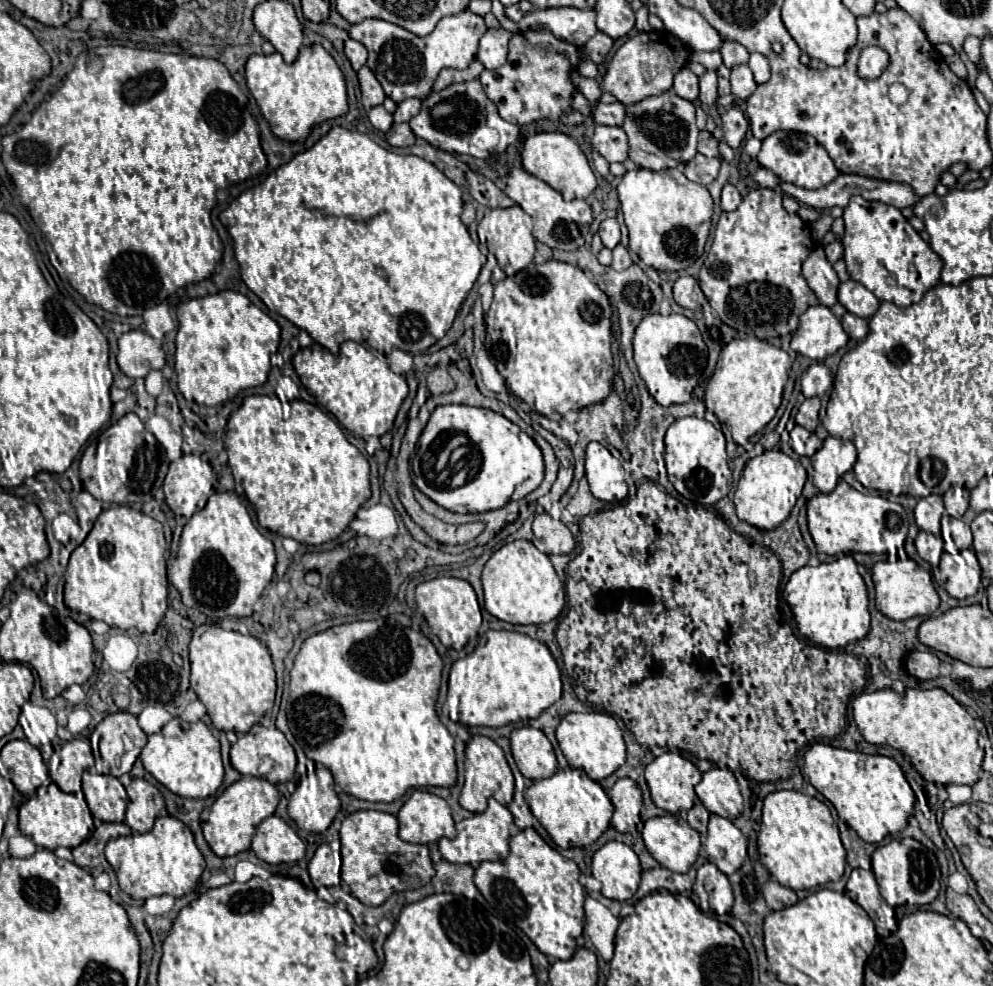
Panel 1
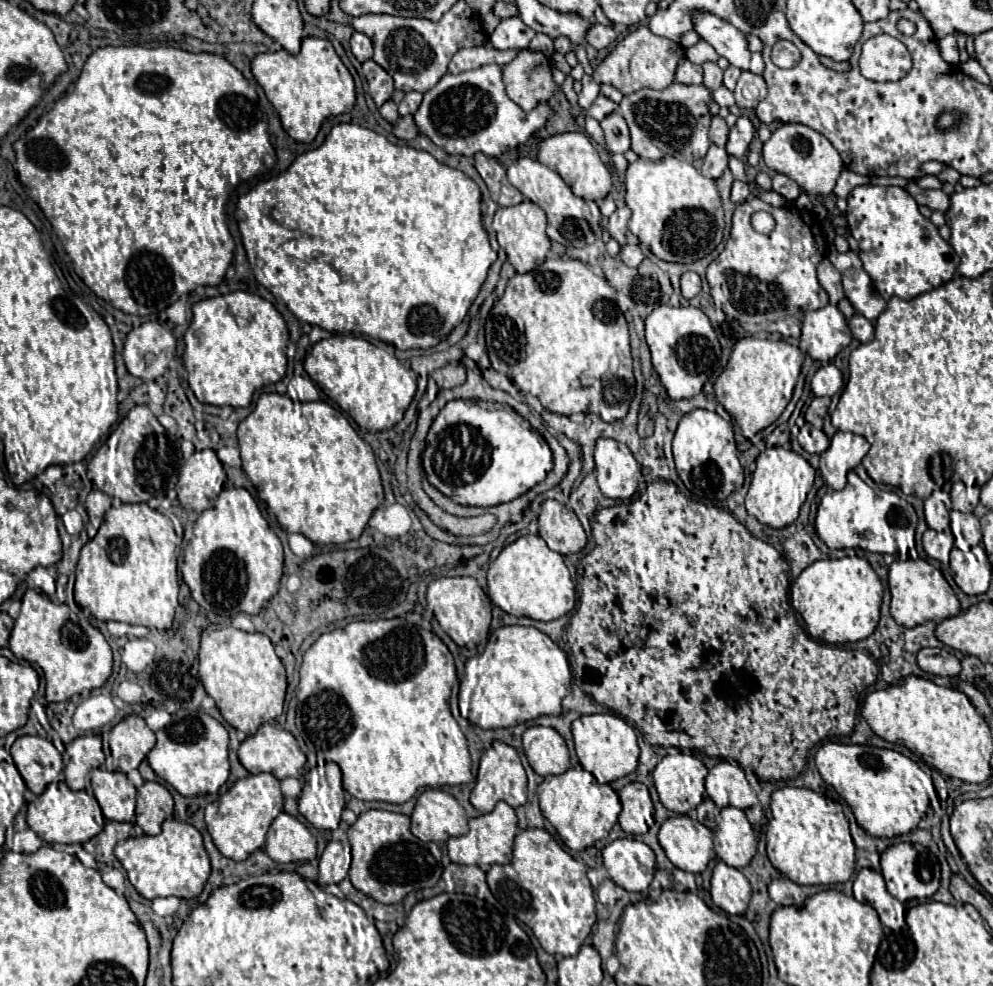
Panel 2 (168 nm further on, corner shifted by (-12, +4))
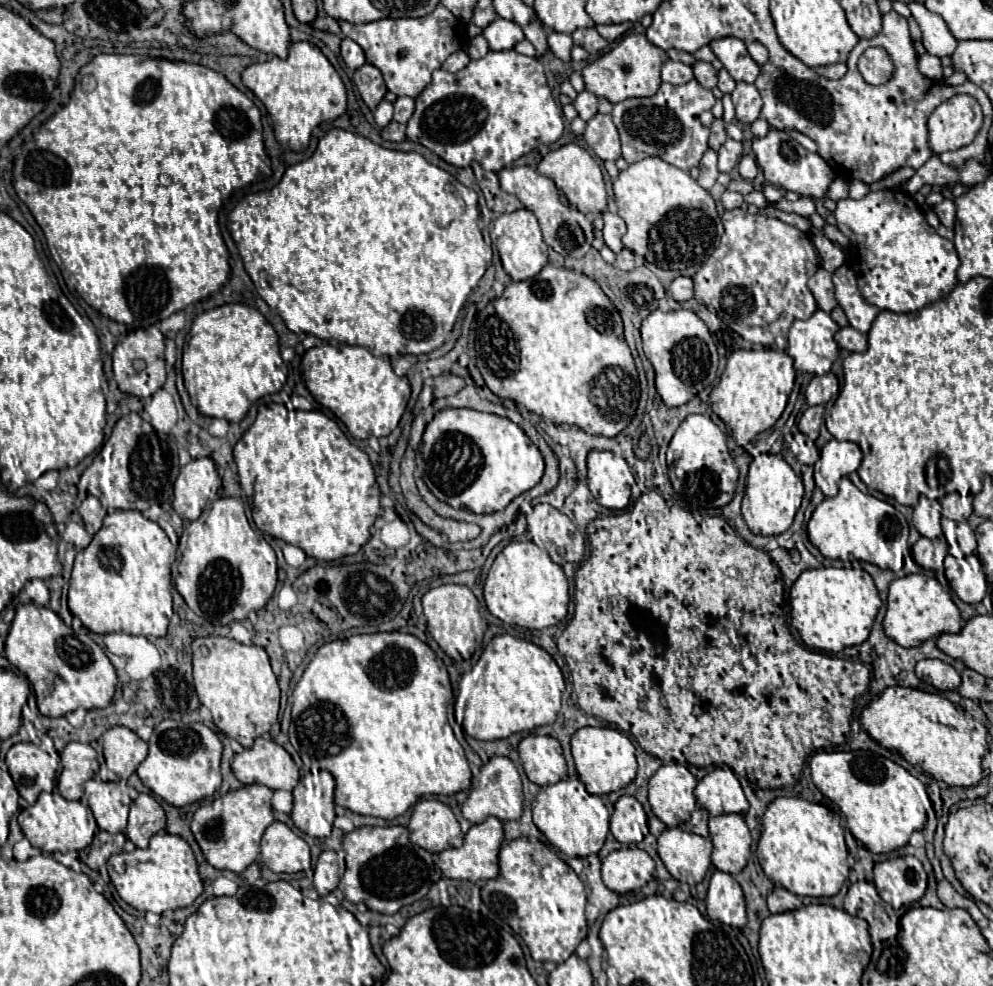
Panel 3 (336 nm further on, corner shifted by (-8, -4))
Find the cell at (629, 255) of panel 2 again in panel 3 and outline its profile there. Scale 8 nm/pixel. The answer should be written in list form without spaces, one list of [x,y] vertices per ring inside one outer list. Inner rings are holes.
[[[624,248],[620,254],[616,254],[616,266],[620,270],[634,270],[634,254],[628,248]]]

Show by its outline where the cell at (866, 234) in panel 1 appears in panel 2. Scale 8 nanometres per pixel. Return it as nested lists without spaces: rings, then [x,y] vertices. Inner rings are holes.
[[[858,186],[848,196],[848,230],[860,244],[860,260],[868,276],[874,280],[874,286],[878,288],[878,294],[884,300],[890,300],[892,296],[898,296],[902,300],[912,300],[914,296],[920,296],[922,292],[930,292],[932,288],[938,288],[954,278],[958,256],[954,256],[954,250],[946,240],[940,238],[938,228],[920,214],[918,204],[914,198],[898,186]]]

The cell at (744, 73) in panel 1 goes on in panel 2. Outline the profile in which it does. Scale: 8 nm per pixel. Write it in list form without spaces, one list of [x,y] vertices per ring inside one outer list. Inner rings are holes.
[[[744,70],[742,76],[738,78],[734,96],[736,96],[736,104],[738,106],[742,106],[742,108],[756,108],[756,104],[766,96],[764,78],[760,74]]]

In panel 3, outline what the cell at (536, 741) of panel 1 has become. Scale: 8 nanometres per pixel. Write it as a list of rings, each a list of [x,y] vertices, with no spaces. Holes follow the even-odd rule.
[[[528,734],[518,746],[519,758],[530,782],[538,786],[556,784],[566,776],[562,746],[552,736]]]

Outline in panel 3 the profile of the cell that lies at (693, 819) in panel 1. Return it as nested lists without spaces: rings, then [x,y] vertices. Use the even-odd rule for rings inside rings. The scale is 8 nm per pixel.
[[[696,808],[696,810],[692,812],[690,824],[692,824],[692,832],[694,832],[694,834],[708,838],[708,812],[706,812],[704,808]]]

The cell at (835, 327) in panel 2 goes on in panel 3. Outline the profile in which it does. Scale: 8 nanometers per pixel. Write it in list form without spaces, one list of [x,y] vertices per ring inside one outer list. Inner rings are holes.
[[[820,308],[808,320],[794,320],[788,334],[788,354],[794,358],[794,368],[824,376],[838,358],[834,334],[838,324]]]

